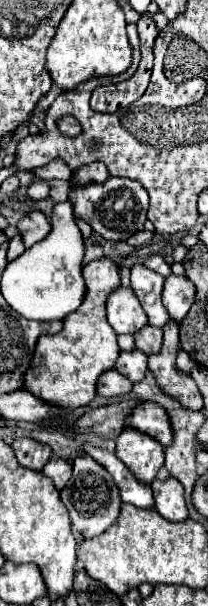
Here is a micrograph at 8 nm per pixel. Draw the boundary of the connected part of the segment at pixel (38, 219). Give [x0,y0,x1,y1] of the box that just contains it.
[17,212,51,248]

